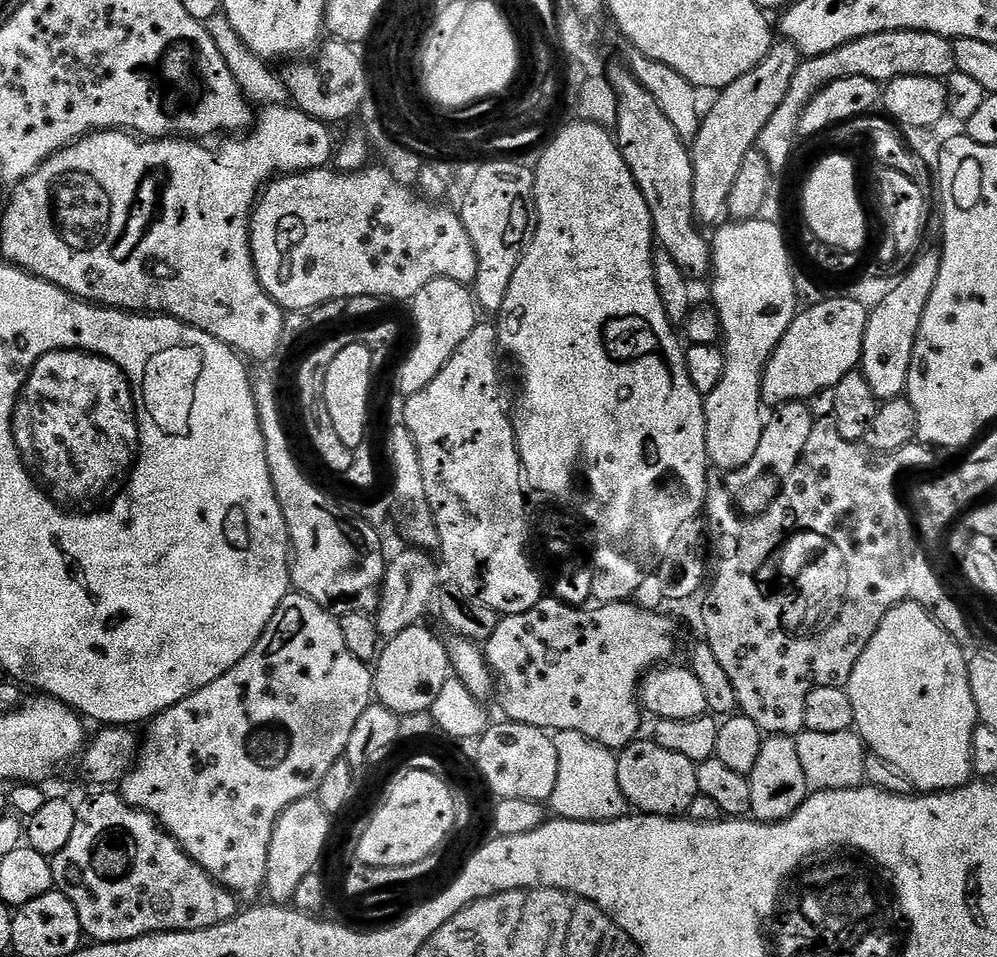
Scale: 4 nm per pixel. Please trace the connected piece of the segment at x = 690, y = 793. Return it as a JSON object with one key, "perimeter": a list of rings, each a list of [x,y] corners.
{"perimeter":[[[637,738],[625,748],[619,749],[616,761],[618,762],[618,786],[622,786],[622,794],[637,813],[645,816],[687,817],[694,798],[700,795],[696,763],[690,758],[685,758],[683,754],[674,754],[674,750],[666,750],[666,746],[658,746],[655,738],[644,739]]]}

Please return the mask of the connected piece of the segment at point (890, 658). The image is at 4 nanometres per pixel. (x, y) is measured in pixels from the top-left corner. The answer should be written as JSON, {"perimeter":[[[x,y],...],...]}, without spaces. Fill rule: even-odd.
{"perimeter":[[[905,602],[890,609],[882,618],[882,626],[874,630],[870,646],[862,650],[846,691],[850,706],[854,706],[855,731],[864,739],[867,751],[898,766],[917,793],[949,792],[973,779],[972,739],[978,721],[974,694],[970,694],[968,656],[922,606]]]}

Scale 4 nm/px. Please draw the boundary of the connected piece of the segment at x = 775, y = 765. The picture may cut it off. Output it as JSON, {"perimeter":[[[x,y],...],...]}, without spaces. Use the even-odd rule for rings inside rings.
{"perimeter":[[[768,736],[767,739],[765,739],[762,750],[758,750],[758,762],[754,762],[754,770],[748,776],[748,781],[750,782],[750,806],[752,807],[750,816],[751,819],[759,820],[761,824],[777,824],[786,818],[790,818],[798,809],[800,809],[802,802],[808,799],[810,795],[810,789],[806,782],[806,773],[803,772],[802,762],[798,759],[798,746],[796,745],[795,739],[791,736]]]}

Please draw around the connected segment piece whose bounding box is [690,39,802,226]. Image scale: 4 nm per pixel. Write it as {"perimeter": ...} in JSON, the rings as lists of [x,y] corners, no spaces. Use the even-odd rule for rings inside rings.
{"perimeter":[[[785,39],[773,43],[766,58],[750,74],[742,74],[738,82],[719,89],[712,109],[703,113],[700,129],[690,141],[692,165],[694,166],[694,214],[701,225],[715,225],[725,219],[728,210],[730,189],[738,179],[738,170],[752,148],[757,147],[766,122],[782,106],[786,90],[790,90],[790,81],[794,79],[794,70],[798,70],[801,54],[794,45]]]}

